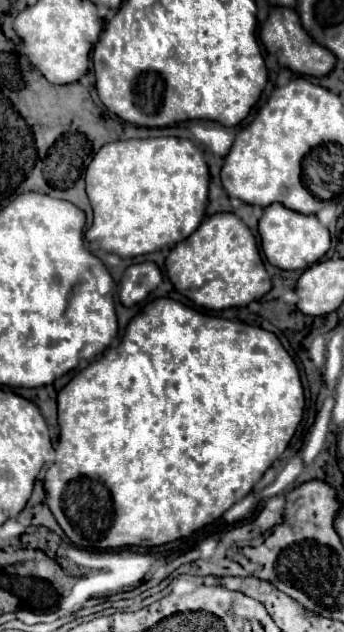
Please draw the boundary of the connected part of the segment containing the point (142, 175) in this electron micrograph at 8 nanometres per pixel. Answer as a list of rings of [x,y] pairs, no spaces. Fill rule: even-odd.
[[[153,137],[127,139],[103,145],[85,173],[87,197],[91,201],[95,219],[85,233],[87,241],[97,241],[101,249],[119,257],[137,257],[159,251],[165,245],[175,245],[187,239],[203,221],[209,191],[209,169],[203,151],[189,139]]]

